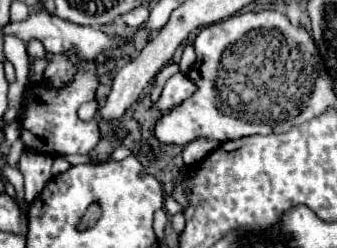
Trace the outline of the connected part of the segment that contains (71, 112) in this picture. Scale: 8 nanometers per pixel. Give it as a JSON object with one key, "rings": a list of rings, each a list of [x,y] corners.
{"rings":[[[81,58],[77,62],[77,72],[69,84],[63,88],[53,88],[51,84],[35,84],[29,86],[23,94],[23,104],[19,108],[19,138],[25,150],[35,150],[49,156],[67,156],[67,154],[89,154],[99,142],[99,126],[97,120],[81,122],[77,116],[77,108],[85,102],[95,100],[95,92],[99,86],[99,78],[95,74],[97,62]]]}

